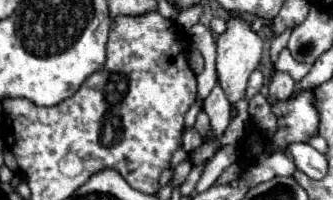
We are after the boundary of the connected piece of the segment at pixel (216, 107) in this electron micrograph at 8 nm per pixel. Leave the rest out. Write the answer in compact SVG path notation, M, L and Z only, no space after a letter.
M217 80L217 86L211 90L209 98L203 102L203 110L211 118L211 134L215 140L221 140L227 124L229 124L229 102L225 98L225 92Z

